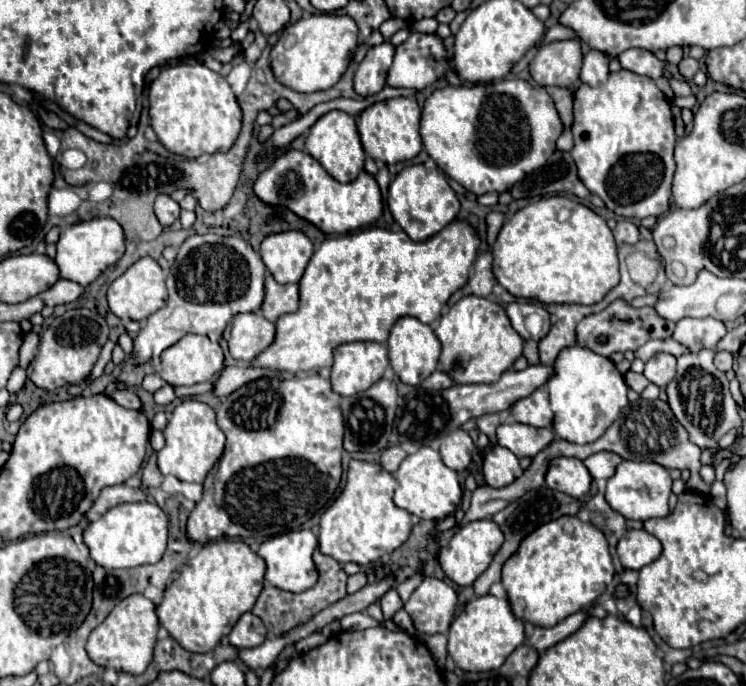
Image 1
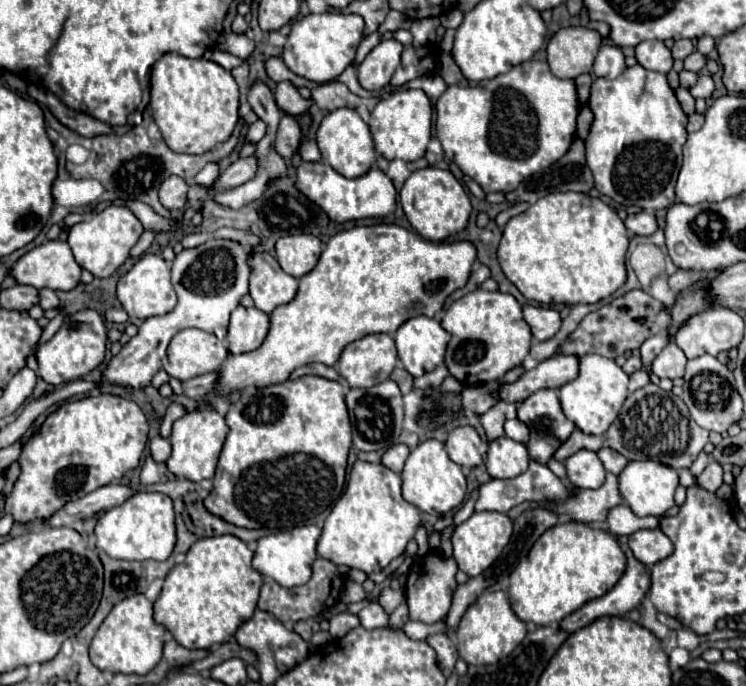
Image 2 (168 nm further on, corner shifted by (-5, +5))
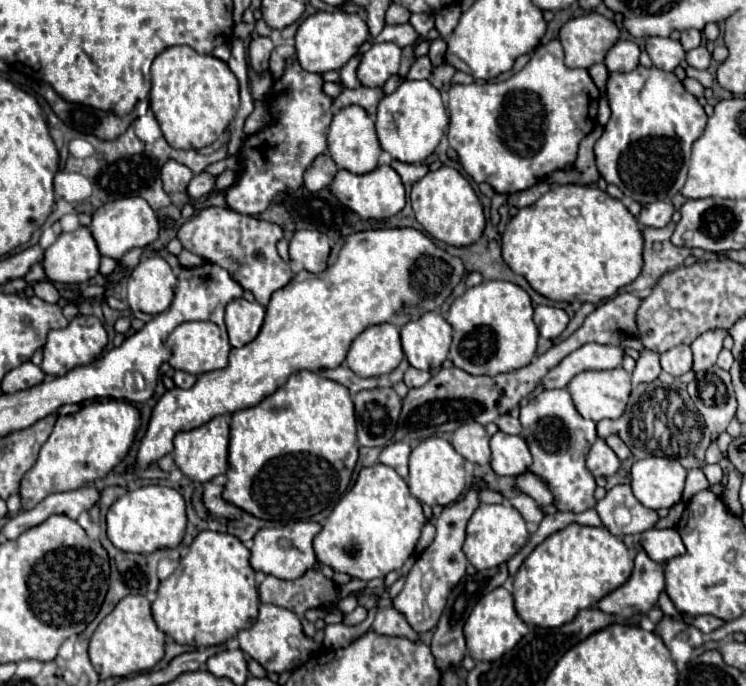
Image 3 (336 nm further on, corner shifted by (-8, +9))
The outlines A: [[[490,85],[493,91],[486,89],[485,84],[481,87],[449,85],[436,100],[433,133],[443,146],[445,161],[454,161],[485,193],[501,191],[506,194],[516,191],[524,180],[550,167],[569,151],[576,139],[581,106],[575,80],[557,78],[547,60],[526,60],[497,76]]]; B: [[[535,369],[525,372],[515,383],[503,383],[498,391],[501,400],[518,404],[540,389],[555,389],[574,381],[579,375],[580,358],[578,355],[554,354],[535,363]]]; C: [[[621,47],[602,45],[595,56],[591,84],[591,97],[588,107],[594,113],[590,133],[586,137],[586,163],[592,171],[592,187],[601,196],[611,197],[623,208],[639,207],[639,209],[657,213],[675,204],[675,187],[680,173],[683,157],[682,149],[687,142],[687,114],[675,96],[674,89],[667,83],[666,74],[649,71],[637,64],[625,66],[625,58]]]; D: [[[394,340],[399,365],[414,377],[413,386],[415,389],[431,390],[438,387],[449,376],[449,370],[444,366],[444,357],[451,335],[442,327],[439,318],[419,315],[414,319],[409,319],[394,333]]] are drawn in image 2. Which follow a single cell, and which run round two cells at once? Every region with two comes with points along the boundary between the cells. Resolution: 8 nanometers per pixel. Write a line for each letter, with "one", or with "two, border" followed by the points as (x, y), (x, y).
A: one
B: one
C: two, border (626, 68), (615, 78), (594, 77)
D: two, border (443, 364), (428, 371), (414, 378)

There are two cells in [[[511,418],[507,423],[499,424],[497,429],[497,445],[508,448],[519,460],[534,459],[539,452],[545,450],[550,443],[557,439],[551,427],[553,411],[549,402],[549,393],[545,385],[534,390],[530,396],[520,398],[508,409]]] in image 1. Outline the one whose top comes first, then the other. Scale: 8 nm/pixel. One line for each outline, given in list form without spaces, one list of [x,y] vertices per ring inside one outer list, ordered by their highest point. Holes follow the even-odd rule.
[[[545,385],[534,390],[530,396],[517,400],[508,410],[512,420],[538,428],[551,427],[554,416]]]
[[[510,419],[498,425],[496,444],[508,448],[519,460],[534,459],[556,439],[552,427],[538,428]]]

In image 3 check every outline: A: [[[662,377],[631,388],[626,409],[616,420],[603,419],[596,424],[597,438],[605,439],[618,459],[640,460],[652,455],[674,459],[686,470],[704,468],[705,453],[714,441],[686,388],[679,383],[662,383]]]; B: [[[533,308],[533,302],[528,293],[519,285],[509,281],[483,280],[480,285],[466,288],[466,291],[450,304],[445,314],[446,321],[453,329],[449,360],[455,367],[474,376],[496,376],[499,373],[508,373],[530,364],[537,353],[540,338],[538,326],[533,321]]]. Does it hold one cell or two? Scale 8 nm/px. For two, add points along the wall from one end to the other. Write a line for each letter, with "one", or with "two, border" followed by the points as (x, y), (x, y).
A: two, border (605, 440), (610, 434), (615, 434), (630, 451), (632, 458)
B: one

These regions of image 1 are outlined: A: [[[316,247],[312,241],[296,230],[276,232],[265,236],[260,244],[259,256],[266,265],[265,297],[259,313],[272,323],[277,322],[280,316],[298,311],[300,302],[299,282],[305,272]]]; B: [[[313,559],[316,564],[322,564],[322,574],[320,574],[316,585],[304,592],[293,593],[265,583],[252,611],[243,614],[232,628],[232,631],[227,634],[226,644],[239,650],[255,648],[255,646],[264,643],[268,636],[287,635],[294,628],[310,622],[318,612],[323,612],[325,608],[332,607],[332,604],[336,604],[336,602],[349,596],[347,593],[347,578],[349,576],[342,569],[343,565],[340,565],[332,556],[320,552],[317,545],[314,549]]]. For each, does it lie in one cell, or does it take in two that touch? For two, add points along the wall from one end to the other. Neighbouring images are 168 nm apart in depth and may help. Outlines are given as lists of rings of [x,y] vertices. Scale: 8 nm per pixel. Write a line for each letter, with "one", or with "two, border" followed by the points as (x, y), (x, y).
A: two, border (267, 272), (279, 283), (298, 283)
B: two, border (251, 613), (257, 615), (264, 622), (268, 635)

